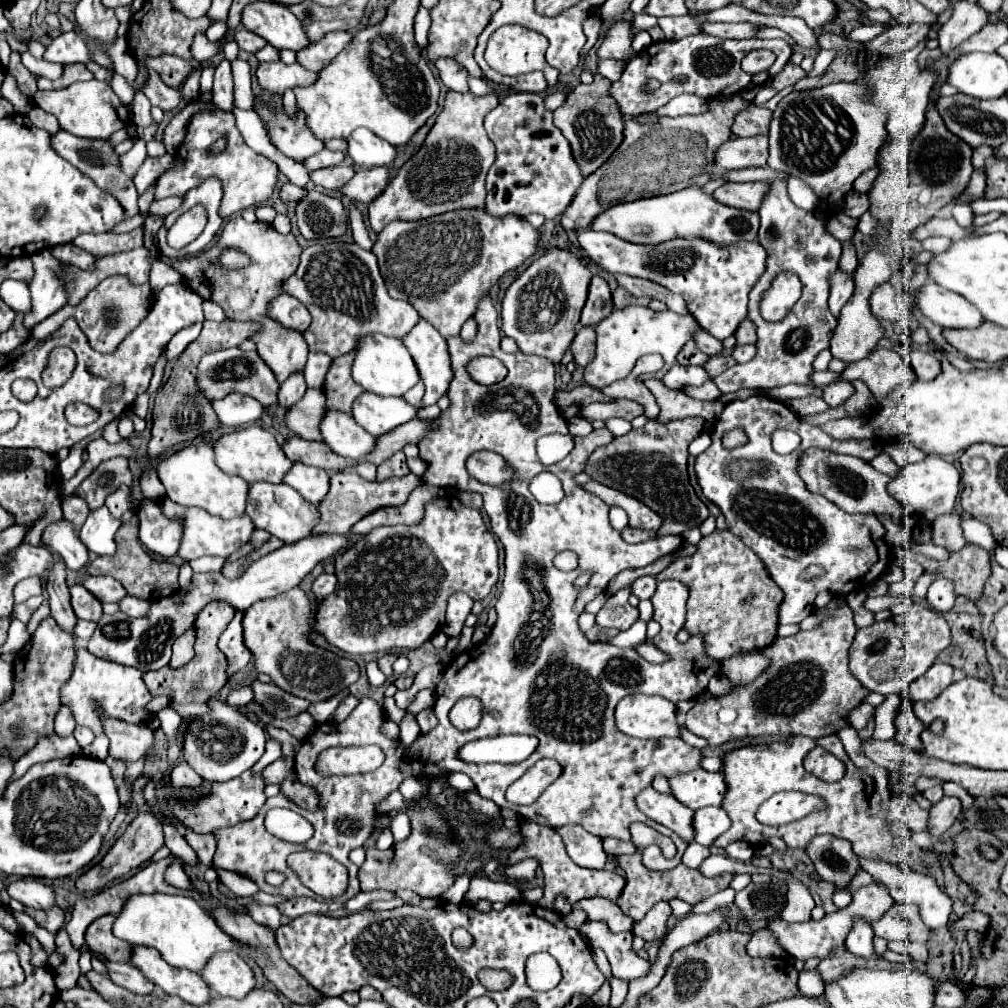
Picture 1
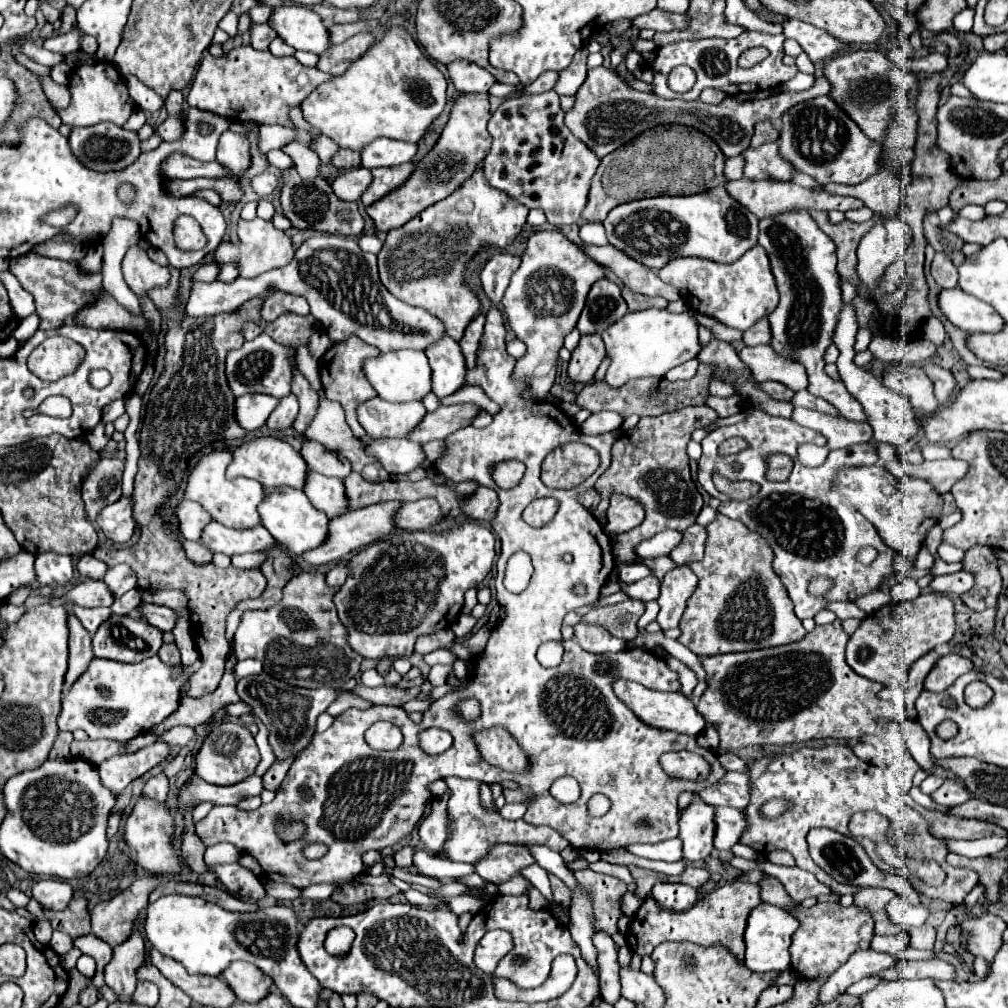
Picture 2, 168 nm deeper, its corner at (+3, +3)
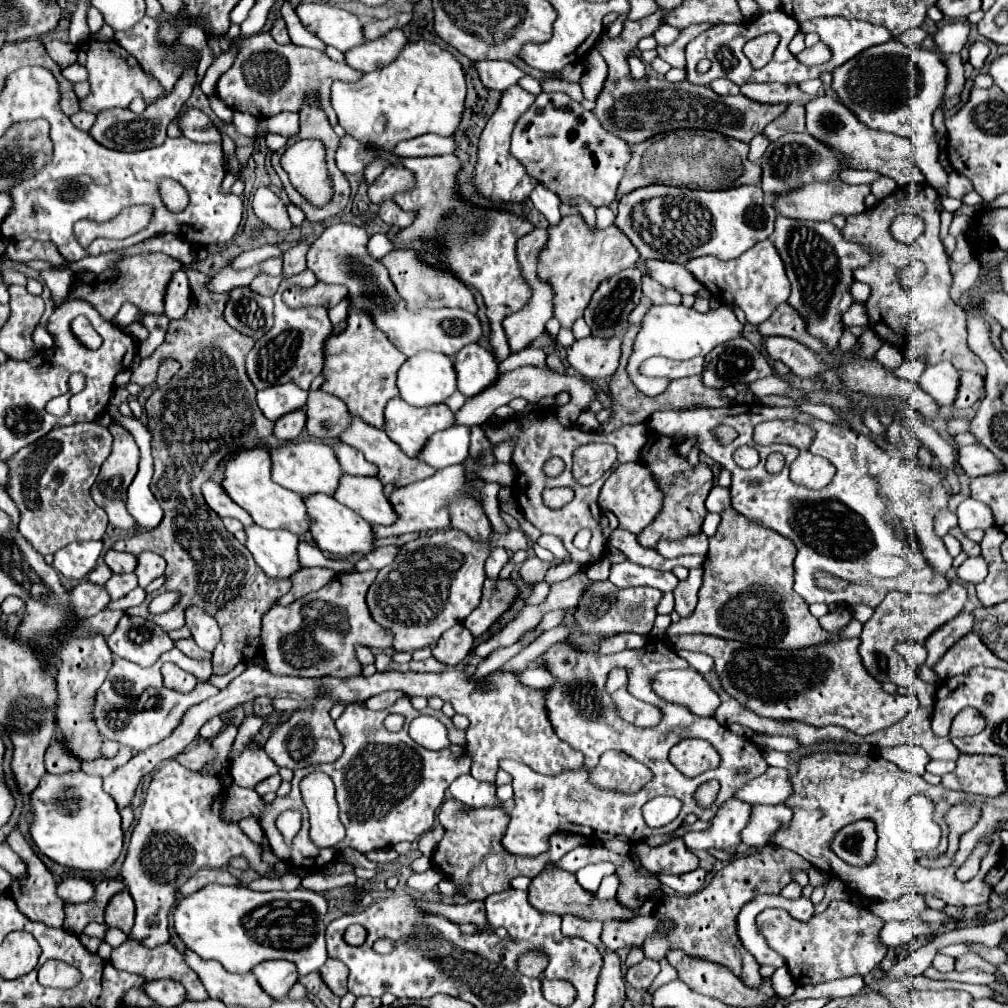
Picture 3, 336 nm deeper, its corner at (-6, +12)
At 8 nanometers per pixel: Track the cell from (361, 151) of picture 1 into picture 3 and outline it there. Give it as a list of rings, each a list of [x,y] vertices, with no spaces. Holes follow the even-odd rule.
[[[423,134],[413,140],[399,142],[391,154],[393,156],[439,156],[439,154],[453,154],[455,142],[453,138],[443,138],[437,134]]]

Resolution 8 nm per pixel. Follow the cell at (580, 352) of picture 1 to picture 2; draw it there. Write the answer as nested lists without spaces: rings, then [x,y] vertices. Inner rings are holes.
[[[582,335],[578,347],[572,351],[568,361],[568,377],[574,383],[590,383],[606,355],[604,341],[600,335]]]

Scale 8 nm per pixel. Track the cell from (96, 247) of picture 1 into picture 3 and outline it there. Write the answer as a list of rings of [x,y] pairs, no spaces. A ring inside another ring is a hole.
[[[181,270],[173,272],[173,276],[165,288],[165,298],[163,298],[165,316],[169,320],[183,318],[189,308],[189,296],[191,296],[191,290],[187,284],[187,276]]]

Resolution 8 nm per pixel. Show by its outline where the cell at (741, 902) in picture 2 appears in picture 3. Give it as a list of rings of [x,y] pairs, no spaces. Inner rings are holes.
[[[765,846],[763,852],[755,852],[751,856],[741,856],[741,858],[731,860],[711,878],[707,888],[703,888],[701,892],[693,896],[667,896],[659,902],[653,916],[659,918],[661,924],[669,922],[669,928],[665,936],[661,932],[655,932],[653,936],[645,940],[643,944],[645,956],[653,960],[661,960],[665,958],[665,952],[669,948],[681,948],[681,950],[687,950],[687,954],[691,956],[699,956],[699,958],[731,968],[735,976],[739,976],[743,984],[751,988],[755,984],[761,984],[759,964],[739,942],[735,918],[739,910],[747,902],[751,902],[755,896],[779,894],[781,888],[785,888],[791,880],[789,868],[807,870],[807,866],[811,864],[801,860],[799,854],[783,850],[783,848],[773,848],[773,846]]]

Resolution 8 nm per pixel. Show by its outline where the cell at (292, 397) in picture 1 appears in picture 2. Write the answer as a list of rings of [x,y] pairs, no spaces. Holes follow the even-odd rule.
[[[288,395],[288,397],[280,399],[280,405],[268,417],[266,427],[270,431],[284,431],[284,429],[292,427],[296,415],[298,415],[298,399],[294,395]]]

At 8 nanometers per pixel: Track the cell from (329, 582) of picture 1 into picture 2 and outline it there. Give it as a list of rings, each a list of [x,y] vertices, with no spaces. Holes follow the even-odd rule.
[[[336,565],[334,569],[330,569],[328,571],[328,575],[326,575],[326,581],[328,581],[328,585],[332,585],[332,587],[336,587],[336,585],[344,585],[344,581],[346,581],[346,577],[348,577],[348,565]]]

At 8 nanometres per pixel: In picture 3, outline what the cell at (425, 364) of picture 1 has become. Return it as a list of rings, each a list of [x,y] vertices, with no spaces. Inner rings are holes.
[[[481,344],[463,346],[453,356],[453,364],[457,374],[457,390],[467,398],[479,394],[497,378],[497,360]]]

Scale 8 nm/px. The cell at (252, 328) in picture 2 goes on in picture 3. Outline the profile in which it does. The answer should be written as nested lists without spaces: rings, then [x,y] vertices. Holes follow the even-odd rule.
[[[235,288],[231,290],[225,308],[225,320],[241,334],[255,340],[273,324],[273,300],[259,296],[249,288]]]

